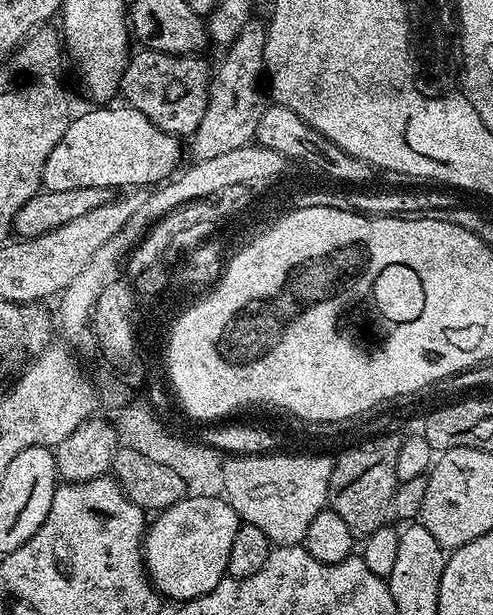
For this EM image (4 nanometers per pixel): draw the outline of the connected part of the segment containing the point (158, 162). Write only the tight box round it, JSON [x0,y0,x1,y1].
[40,105,181,190]

